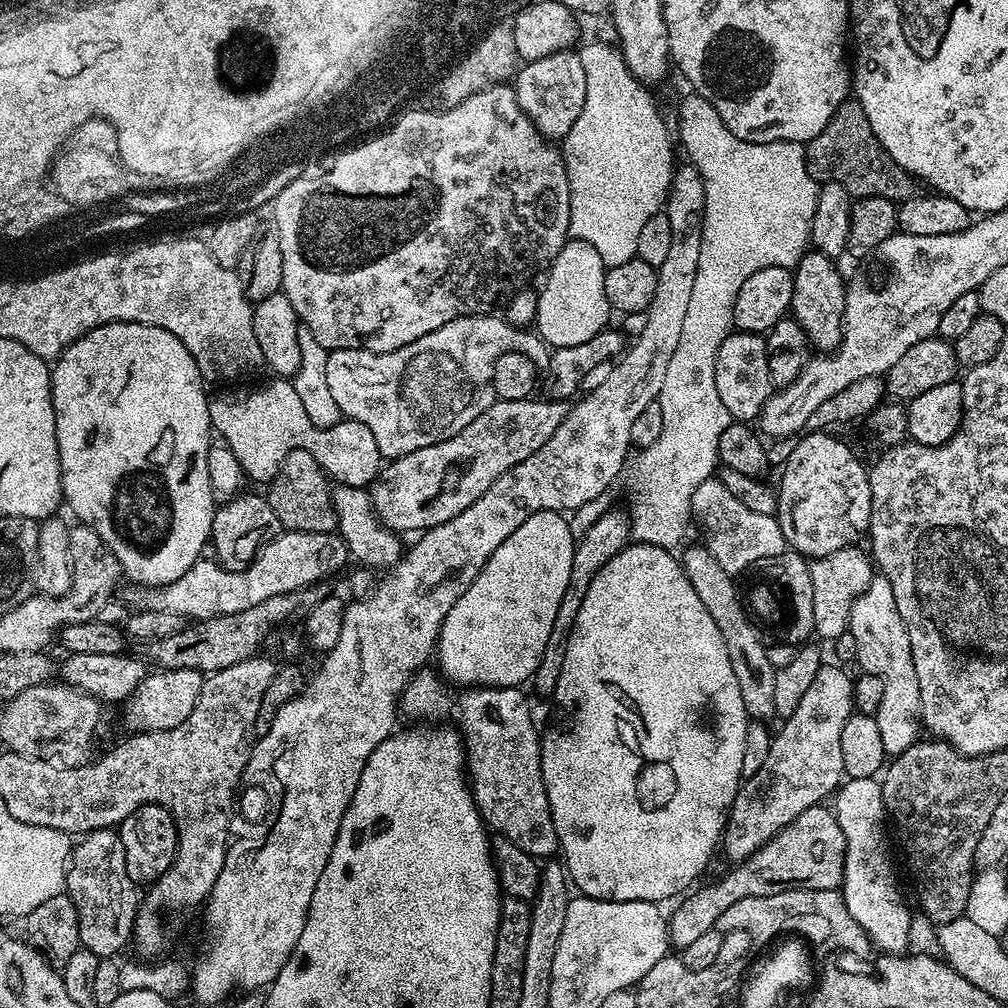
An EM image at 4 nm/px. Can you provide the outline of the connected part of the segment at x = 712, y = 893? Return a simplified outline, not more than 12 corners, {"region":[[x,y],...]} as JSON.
{"region":[[819,803],[670,912],[680,950],[738,898],[839,889],[848,843]]}

